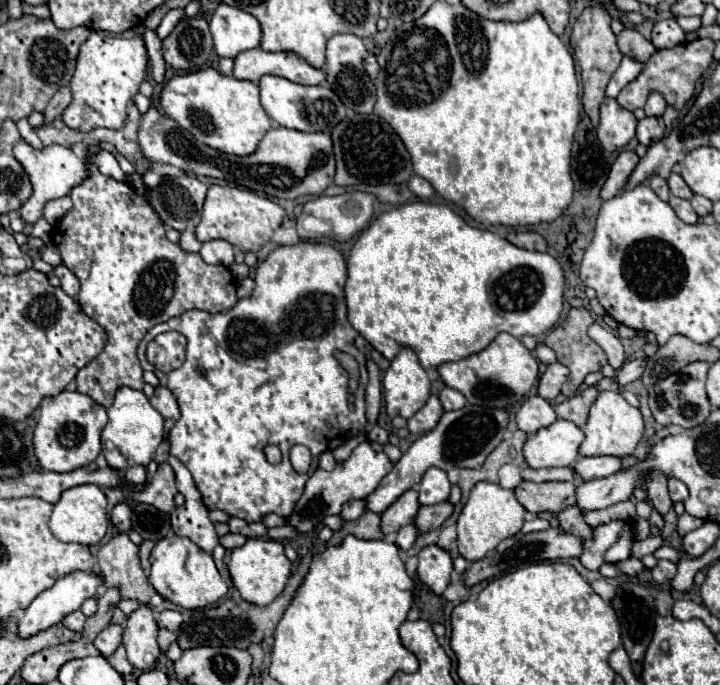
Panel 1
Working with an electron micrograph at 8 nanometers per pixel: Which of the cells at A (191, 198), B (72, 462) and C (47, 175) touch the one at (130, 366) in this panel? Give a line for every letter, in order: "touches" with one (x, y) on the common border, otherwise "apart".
A: touches (157, 214)
B: touches (90, 397)
C: touches (84, 177)

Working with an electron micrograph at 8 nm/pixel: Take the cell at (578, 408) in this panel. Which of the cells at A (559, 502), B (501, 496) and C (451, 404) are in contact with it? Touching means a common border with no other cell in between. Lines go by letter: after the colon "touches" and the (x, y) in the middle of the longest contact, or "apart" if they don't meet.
A: apart
B: apart
C: apart

